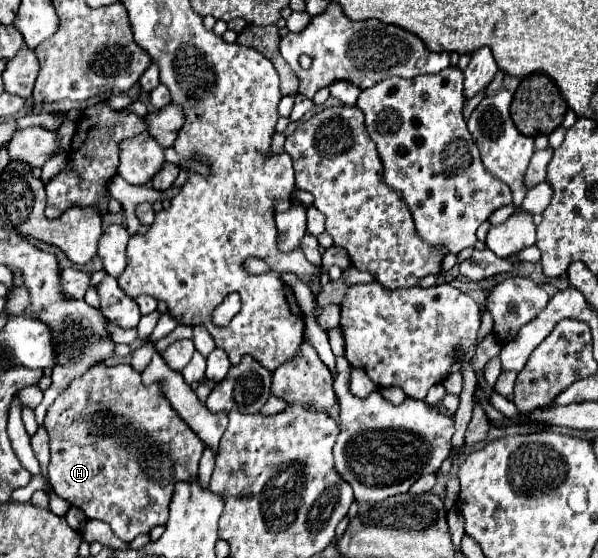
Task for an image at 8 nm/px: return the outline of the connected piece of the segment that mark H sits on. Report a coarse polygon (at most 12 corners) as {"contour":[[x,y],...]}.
{"contour":[[132,365],[52,403],[56,495],[122,541],[166,525],[202,441]]}

